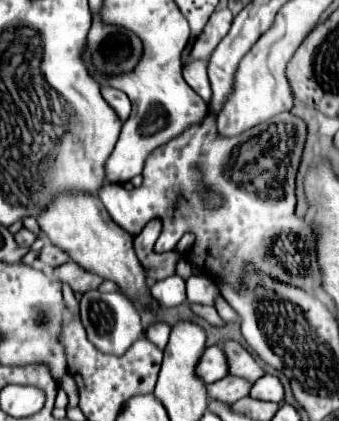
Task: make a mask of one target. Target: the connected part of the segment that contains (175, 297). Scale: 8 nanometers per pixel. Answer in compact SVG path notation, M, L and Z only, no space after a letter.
M179 275L167 277L163 281L155 281L151 285L151 293L161 307L177 307L185 303L185 281Z

